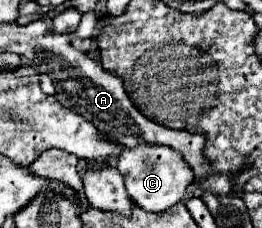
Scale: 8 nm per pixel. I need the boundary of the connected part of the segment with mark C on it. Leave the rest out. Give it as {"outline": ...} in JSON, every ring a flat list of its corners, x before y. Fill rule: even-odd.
{"outline":[[140,144,138,148,126,148,122,158,116,160,116,168,124,176,130,200,148,212,164,212,182,202,190,182,194,180,192,168,182,160,178,152,166,146]]}

